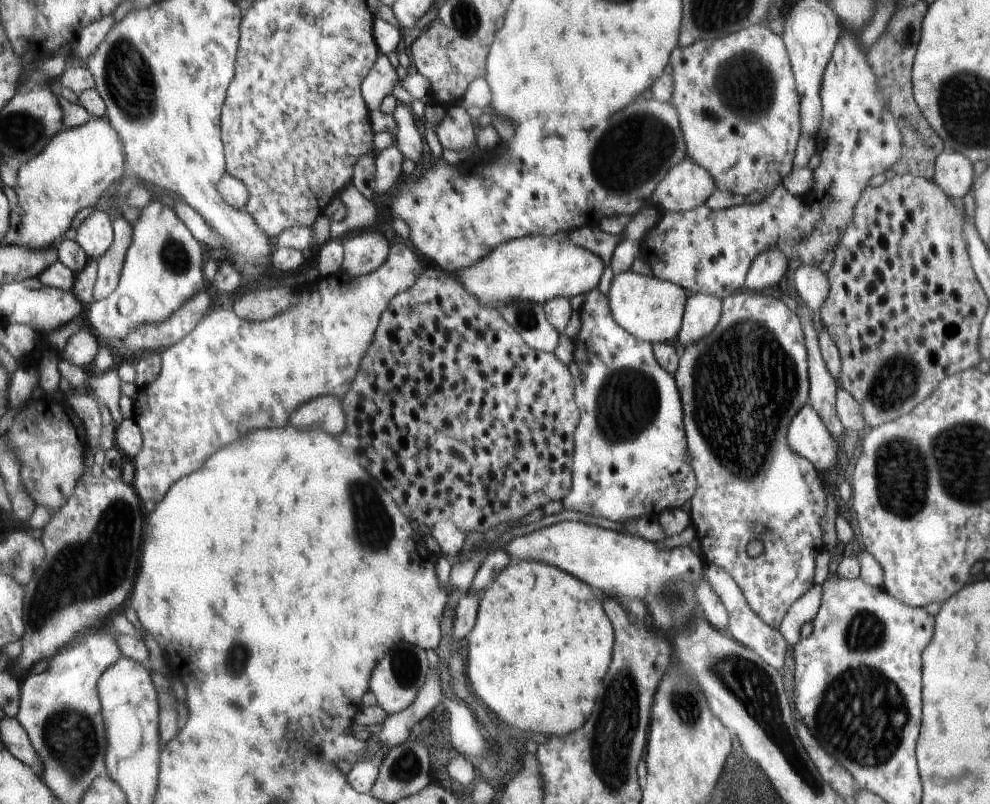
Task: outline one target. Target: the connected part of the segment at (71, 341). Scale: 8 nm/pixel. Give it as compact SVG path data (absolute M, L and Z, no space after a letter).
M82 326L80 331L68 338L62 352L62 359L82 368L88 364L93 365L101 343L94 333Z

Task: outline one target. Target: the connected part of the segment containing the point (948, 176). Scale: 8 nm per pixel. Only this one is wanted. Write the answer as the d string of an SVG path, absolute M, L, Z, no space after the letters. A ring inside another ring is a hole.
M944 150L935 161L933 181L952 198L964 198L972 184L973 162L956 151Z

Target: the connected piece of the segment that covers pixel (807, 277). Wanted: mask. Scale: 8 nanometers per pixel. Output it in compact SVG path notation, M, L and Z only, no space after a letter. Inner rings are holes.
M802 265L794 273L794 288L798 294L797 300L816 312L825 304L831 294L828 274L817 266Z

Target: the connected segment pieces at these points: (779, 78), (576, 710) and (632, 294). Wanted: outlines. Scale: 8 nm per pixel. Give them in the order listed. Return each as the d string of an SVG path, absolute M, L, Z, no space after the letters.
M758 24L722 39L678 47L672 53L674 92L669 102L679 113L687 156L712 175L718 190L742 196L752 192L769 194L792 172L796 142L800 142L802 132L798 92L782 39Z
M522 561L514 566L508 565L501 570L495 578L484 588L477 617L469 632L470 640L468 641L468 662L466 662L466 672L469 680L470 690L508 726L514 726L518 730L526 730L533 734L545 734L545 736L564 737L570 736L570 732L578 732L586 718L592 714L595 707L594 702L600 694L600 687L604 674L608 672L610 666L613 646L615 641L613 626L610 626L610 620L604 610L602 603L592 592L588 583L582 582L574 575L568 574L567 571L560 570L558 567L543 563L540 561Z
M631 269L614 275L607 298L615 321L637 339L650 344L673 343L682 328L686 292L676 283L650 275L639 275Z

